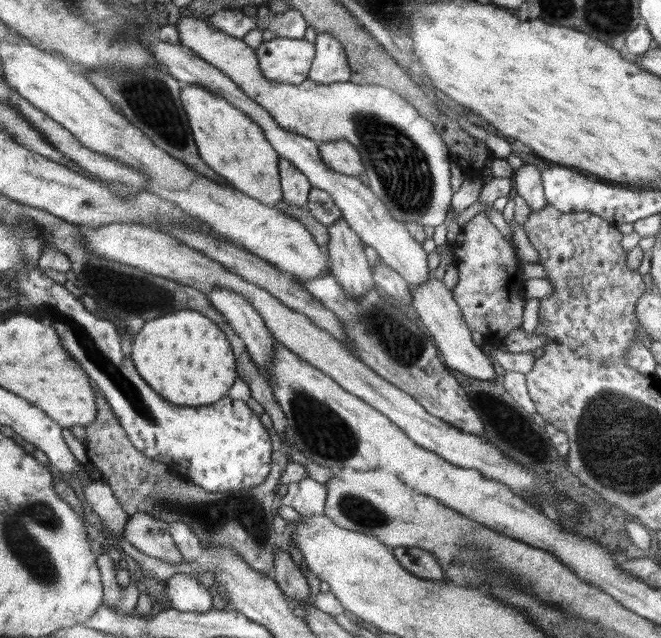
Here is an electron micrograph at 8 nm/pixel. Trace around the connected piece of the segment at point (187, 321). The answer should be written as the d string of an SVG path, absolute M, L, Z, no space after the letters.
M178 310L146 322L132 342L130 358L150 388L178 406L213 404L227 396L237 379L235 356L225 333L194 310Z

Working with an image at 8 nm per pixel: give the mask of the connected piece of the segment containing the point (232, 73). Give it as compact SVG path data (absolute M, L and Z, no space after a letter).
M184 12L176 27L180 31L180 43L191 48L196 55L218 68L230 77L248 97L264 107L276 119L278 125L312 139L317 145L328 141L344 139L358 150L364 164L364 174L368 176L368 186L384 203L394 219L402 222L419 222L422 226L444 225L447 211L452 202L454 190L450 186L450 154L432 122L422 117L406 99L394 90L376 85L359 85L348 82L316 84L310 78L297 85L284 82L268 82L258 69L258 58L254 48L243 39L234 38L214 30L208 22Z

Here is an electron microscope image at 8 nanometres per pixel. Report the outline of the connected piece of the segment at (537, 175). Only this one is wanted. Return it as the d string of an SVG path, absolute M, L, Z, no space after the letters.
M525 163L515 170L516 192L528 203L531 212L536 212L548 205L544 196L541 172L532 163Z

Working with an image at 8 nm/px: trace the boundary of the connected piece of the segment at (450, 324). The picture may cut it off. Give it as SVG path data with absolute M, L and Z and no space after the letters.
M434 275L420 287L412 287L412 307L421 320L422 327L434 340L435 348L440 350L444 364L466 376L472 376L475 380L492 380L498 378L492 365L493 359L484 355L480 347L474 344L471 331L463 318L462 312L454 301L451 290L446 288L442 281L438 281Z

